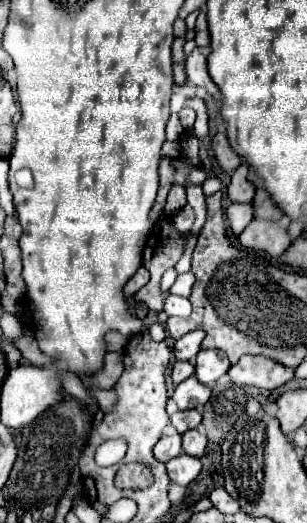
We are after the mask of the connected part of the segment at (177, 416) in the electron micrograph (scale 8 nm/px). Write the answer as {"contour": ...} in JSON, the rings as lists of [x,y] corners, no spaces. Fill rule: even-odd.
{"contour":[[[199,410],[175,412],[175,414],[171,416],[171,424],[175,426],[175,430],[177,430],[179,434],[183,434],[183,432],[193,430],[193,428],[197,428],[197,426],[201,424],[201,414],[199,414]]]}

